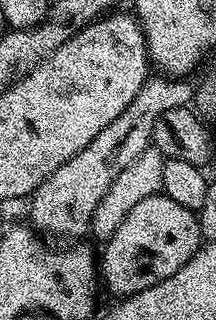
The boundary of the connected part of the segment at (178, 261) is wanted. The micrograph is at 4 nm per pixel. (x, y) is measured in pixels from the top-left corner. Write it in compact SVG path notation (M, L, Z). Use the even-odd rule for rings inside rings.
M162 194L145 198L125 214L125 222L106 241L103 256L101 252L102 287L106 291L108 288L115 298L137 294L177 274L200 247L199 218L192 209Z

